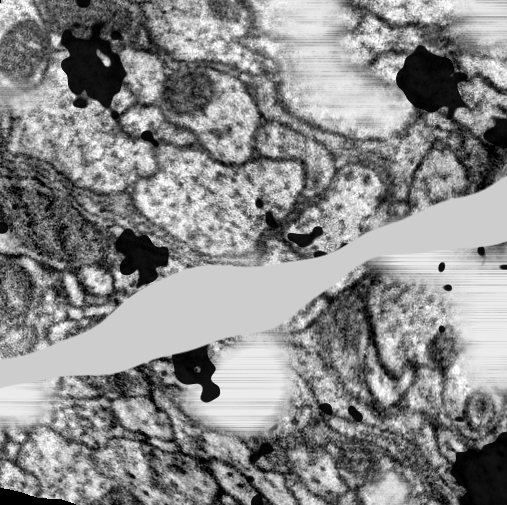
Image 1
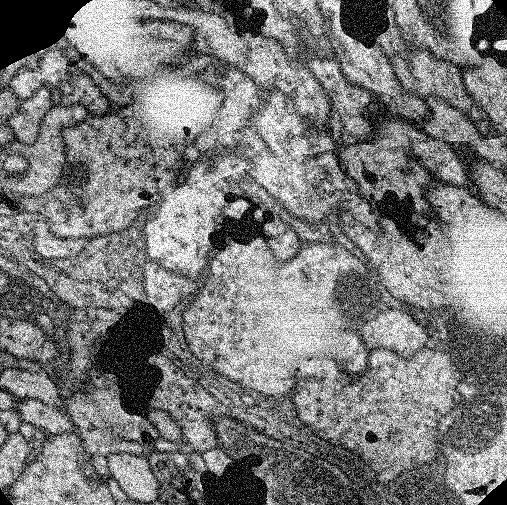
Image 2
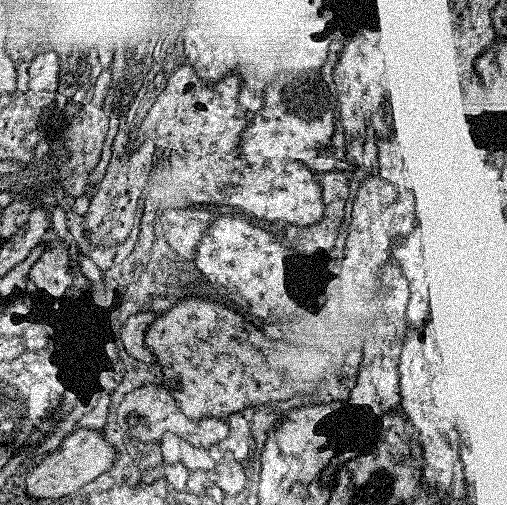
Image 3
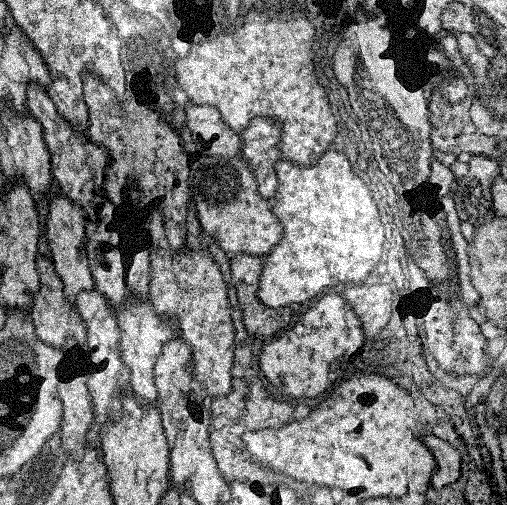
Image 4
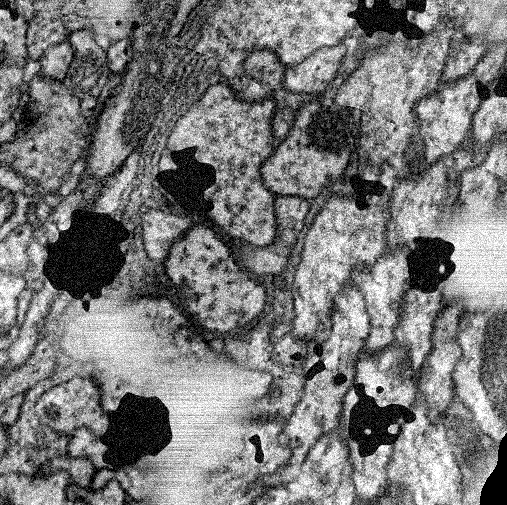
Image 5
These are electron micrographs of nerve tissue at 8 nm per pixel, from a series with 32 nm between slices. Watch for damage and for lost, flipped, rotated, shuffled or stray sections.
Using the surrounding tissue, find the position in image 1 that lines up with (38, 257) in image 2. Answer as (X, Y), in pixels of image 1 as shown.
(383, 412)

